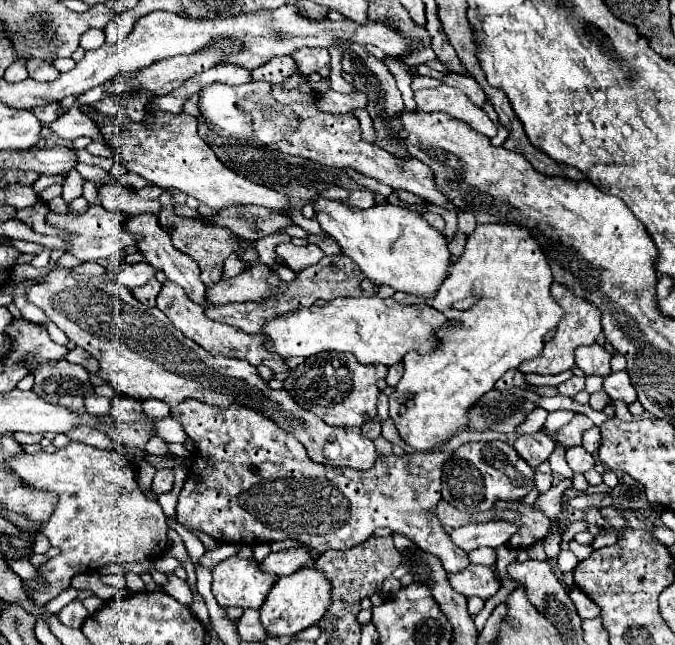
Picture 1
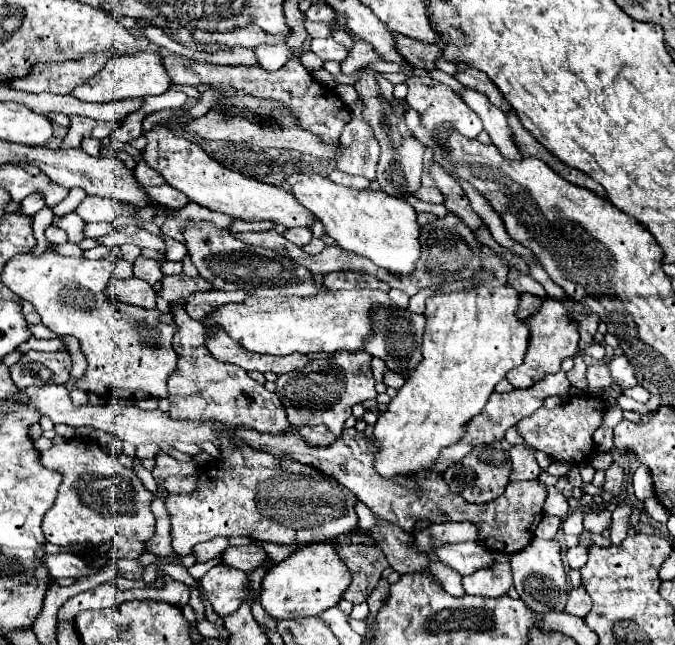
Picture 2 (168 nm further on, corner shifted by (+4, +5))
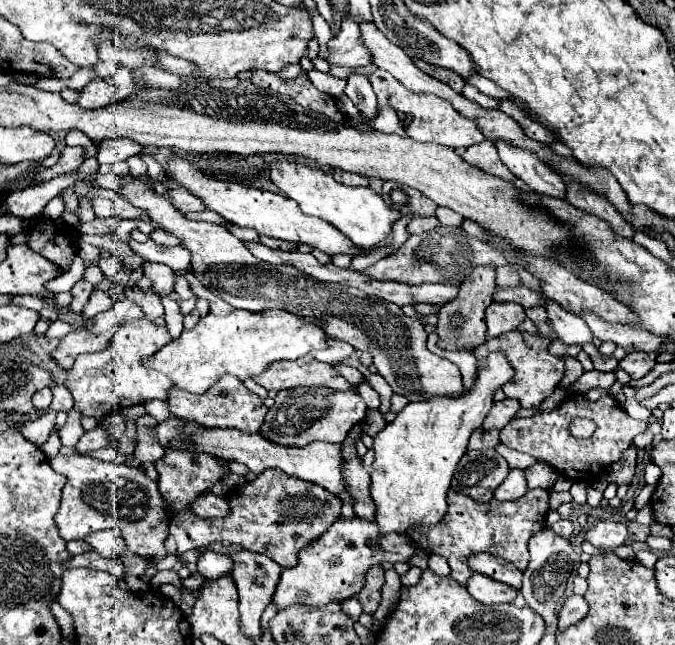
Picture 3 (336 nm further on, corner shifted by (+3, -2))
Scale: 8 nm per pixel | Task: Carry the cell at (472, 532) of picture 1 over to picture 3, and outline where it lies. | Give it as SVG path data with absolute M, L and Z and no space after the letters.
M340 517L338 521L334 521L334 525L330 525L330 529L326 529L318 539L310 541L308 547L300 551L300 563L296 567L282 571L272 601L278 605L278 609L298 603L310 607L322 607L332 601L344 601L362 589L366 571L372 565L384 561L388 563L408 561L414 551L416 545L408 537L400 535L380 537L376 523L370 523L360 517L352 519Z

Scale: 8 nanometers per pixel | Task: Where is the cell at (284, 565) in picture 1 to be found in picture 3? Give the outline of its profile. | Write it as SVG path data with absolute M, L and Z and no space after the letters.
M206 551L198 557L198 571L206 579L218 579L218 577L226 575L230 569L232 569L232 559L222 553Z

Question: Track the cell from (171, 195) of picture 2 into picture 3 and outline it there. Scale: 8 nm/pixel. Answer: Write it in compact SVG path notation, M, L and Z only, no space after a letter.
M174 187L168 191L170 197L174 199L174 207L178 207L178 211L182 213L190 213L190 211L204 211L206 205L200 201L200 197L192 197L190 193L186 193L186 189L182 187Z

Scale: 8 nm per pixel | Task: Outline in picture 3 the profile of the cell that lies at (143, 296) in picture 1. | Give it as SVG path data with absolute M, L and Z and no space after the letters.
M122 297L108 311L102 311L94 319L90 319L90 327L76 329L68 333L64 339L60 339L58 349L52 351L50 357L64 371L70 371L78 355L106 349L114 333L120 329L120 325L124 325L130 319L142 319L142 317L144 317L142 309L134 301Z

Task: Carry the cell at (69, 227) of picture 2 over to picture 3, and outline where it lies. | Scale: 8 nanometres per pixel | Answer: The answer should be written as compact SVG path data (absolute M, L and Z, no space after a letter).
M76 257L74 263L72 263L72 269L66 271L66 273L62 273L62 275L58 275L58 277L54 277L54 279L50 279L46 287L52 289L52 293L70 291L74 287L74 283L80 281L82 275L84 275L84 261L80 257Z

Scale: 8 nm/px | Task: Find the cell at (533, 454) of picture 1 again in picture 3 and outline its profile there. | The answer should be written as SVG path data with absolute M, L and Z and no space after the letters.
M514 469L508 473L506 481L494 491L494 499L496 501L514 501L514 499L520 499L526 491L528 491L528 487L526 487L522 469Z

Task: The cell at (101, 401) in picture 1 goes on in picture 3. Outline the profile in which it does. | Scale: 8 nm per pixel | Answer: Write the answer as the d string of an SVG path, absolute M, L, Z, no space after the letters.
M70 409L70 411L68 411L68 421L66 421L66 425L60 429L62 445L76 445L82 435L84 435L84 429L82 429L82 425L80 425L80 415L78 415L76 409Z

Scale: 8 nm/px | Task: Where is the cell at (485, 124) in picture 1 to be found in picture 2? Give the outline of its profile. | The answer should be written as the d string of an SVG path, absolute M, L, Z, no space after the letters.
M411 76L411 78L407 78L405 84L409 86L407 104L421 114L421 122L427 130L437 130L439 124L443 124L443 122L451 122L455 126L455 130L459 130L467 138L477 138L479 132L483 130L481 118L469 106L465 106L461 96L457 92L453 92L449 86L439 84L439 82L431 80L429 76Z

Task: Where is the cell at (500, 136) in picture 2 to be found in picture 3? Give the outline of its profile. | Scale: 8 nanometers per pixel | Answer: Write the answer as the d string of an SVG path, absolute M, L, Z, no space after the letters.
M502 141L496 143L496 149L498 149L504 165L518 179L522 179L532 191L542 193L546 197L564 199L566 187L564 187L562 177L558 173L552 173L552 169L548 169L542 161L538 161L538 157L532 151L516 149L516 147L506 145Z

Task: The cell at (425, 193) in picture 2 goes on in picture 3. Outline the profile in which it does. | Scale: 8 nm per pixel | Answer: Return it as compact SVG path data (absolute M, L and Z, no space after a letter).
M438 207L436 211L436 217L442 225L452 225L452 227L460 227L464 223L462 217L458 217L458 213L454 213L452 209L446 209L446 207Z

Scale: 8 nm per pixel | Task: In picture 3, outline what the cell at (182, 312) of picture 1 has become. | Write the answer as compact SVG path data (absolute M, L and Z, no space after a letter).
M310 355L296 361L276 361L260 377L258 385L266 391L284 391L294 387L330 387L332 391L354 389L332 365L318 363Z

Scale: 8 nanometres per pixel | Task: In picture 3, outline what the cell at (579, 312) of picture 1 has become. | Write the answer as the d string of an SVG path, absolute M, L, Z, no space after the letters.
M508 331L508 333L500 335L500 337L486 339L486 343L478 345L472 353L476 357L476 369L482 368L484 360L490 353L494 353L494 351L504 353L504 357L508 357L510 367L514 369L514 377L512 377L512 381L502 385L502 391L506 393L506 397L516 399L524 409L536 409L536 407L540 407L540 403L546 397L552 395L552 391L555 390L562 377L564 377L564 361L560 357L552 357L548 353L548 345L550 343L552 343L552 339L544 337L544 335Z

